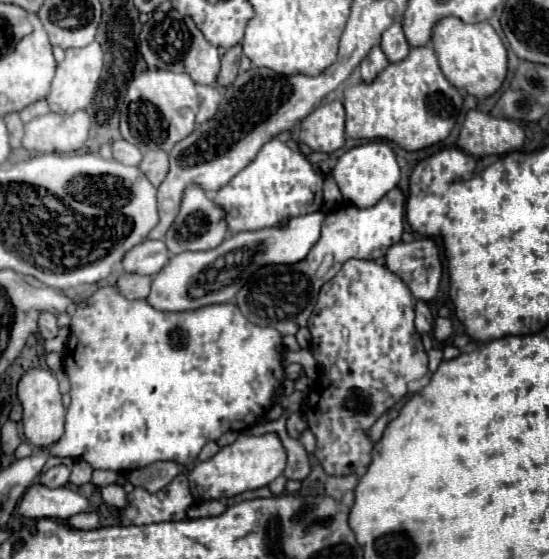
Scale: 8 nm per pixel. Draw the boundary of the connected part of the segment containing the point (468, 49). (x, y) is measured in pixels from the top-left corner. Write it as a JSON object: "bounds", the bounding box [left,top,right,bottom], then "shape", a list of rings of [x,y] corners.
{"bounds":[432,17,508,99],"shape":[[[458,17],[442,19],[432,31],[432,47],[436,51],[440,69],[456,89],[466,89],[470,95],[484,99],[496,93],[508,73],[508,55],[502,39],[490,23],[466,25]]]}

